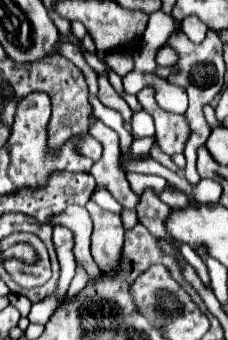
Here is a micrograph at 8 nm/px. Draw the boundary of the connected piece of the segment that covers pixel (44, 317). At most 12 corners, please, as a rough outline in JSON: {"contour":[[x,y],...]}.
{"contour":[[47,298],[31,306],[29,322],[45,324],[59,298]]}

